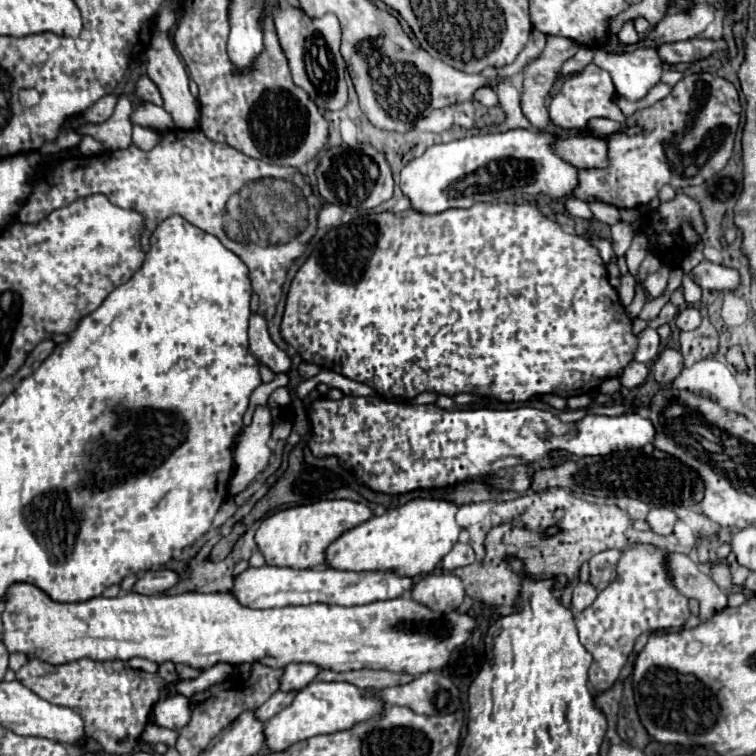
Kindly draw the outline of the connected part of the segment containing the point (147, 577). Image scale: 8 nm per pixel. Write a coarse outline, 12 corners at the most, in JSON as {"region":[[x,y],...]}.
{"region":[[168,569],[146,571],[132,591],[140,595],[164,593],[178,583]]}

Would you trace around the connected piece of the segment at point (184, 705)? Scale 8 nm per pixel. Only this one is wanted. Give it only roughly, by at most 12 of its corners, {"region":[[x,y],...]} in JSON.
{"region":[[168,697],[154,707],[156,725],[182,729],[192,715],[190,699]]}

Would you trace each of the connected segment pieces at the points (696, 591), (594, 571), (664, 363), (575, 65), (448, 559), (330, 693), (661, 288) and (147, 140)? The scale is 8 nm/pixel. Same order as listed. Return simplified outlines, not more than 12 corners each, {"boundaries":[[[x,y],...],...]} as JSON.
{"boundaries":[[[670,553],[682,595],[700,601],[700,621],[728,605],[722,589],[688,555]],[[620,551],[590,559],[590,583],[598,591],[616,577]],[[666,349],[654,363],[658,385],[670,385],[684,369],[682,355]],[[582,47],[572,59],[564,63],[562,73],[570,75],[586,67],[594,49]],[[456,543],[442,557],[440,567],[452,571],[474,561],[468,543]],[[308,683],[264,723],[274,753],[378,715],[350,683]],[[662,265],[640,281],[648,297],[656,299],[666,291],[670,267]],[[134,125],[132,143],[150,151],[162,135],[154,129]]]}

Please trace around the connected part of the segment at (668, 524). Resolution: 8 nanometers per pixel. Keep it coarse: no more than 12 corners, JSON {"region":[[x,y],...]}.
{"region":[[668,507],[648,513],[654,533],[670,535],[678,515]]}

